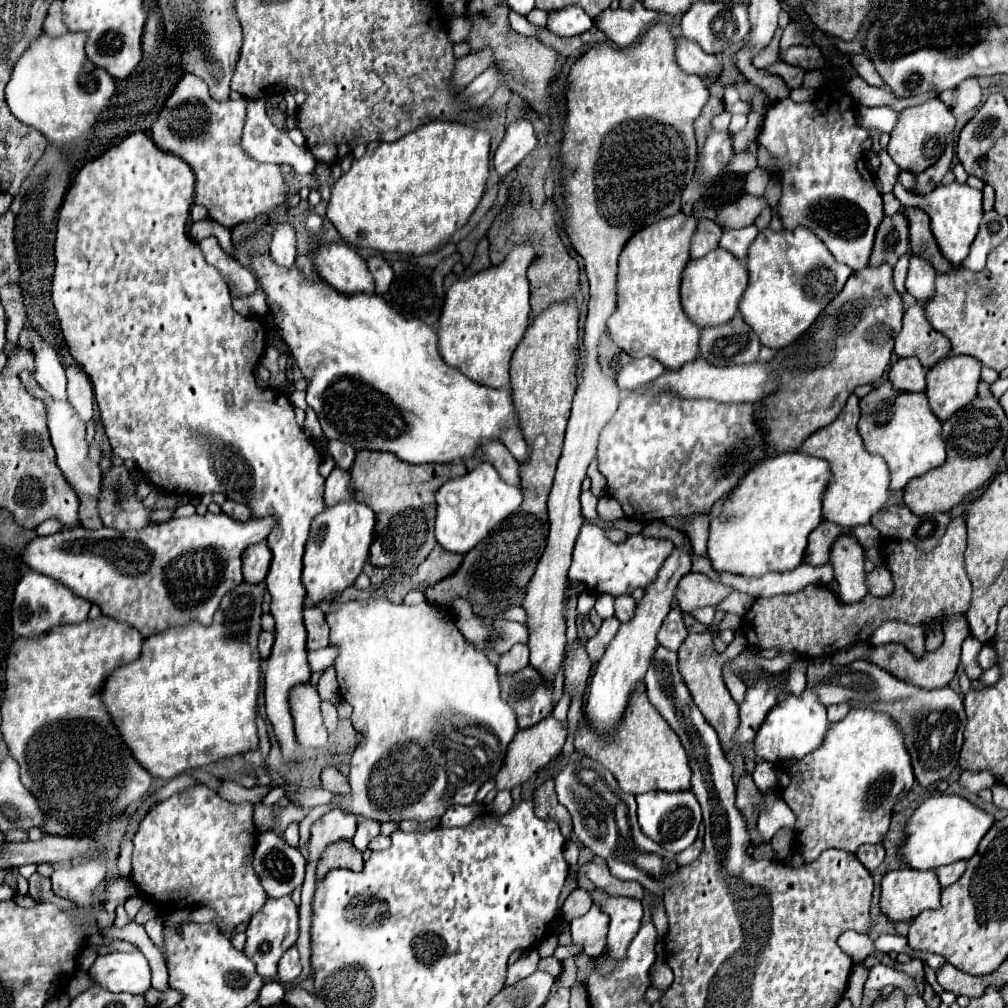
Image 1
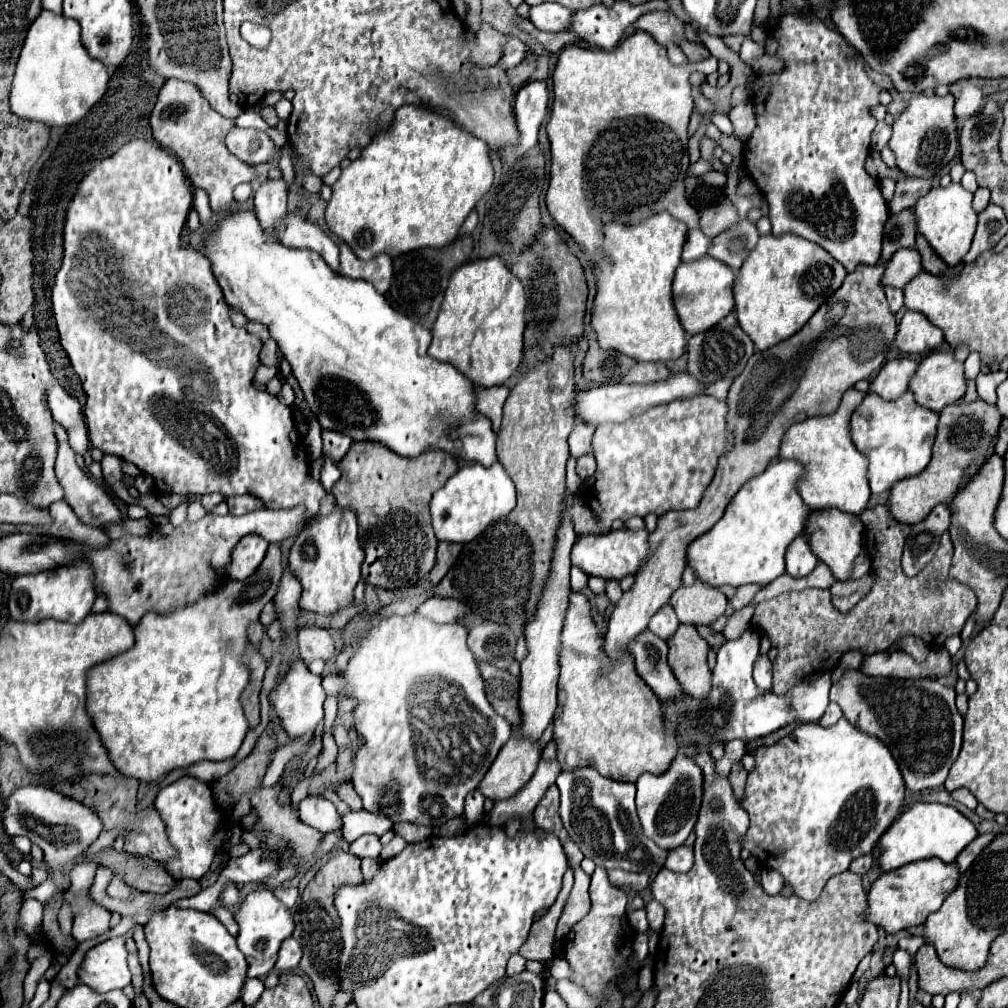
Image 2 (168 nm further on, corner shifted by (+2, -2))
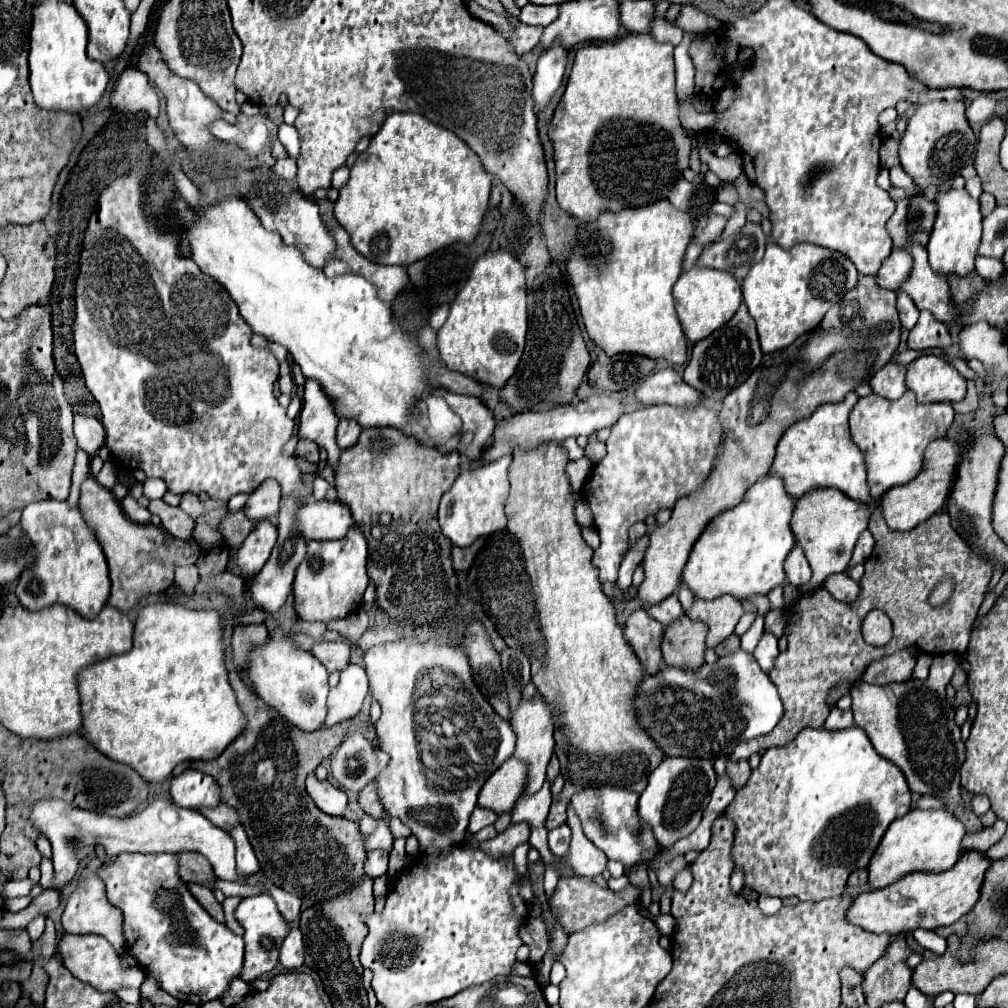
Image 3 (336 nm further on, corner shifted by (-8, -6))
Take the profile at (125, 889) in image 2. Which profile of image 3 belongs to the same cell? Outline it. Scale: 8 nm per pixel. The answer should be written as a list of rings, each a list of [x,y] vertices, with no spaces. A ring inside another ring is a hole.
[[[122,853],[110,865],[98,869],[98,877],[106,885],[108,901],[122,911],[126,951],[130,951],[138,965],[146,969],[156,983],[182,1003],[204,1005],[206,1001],[220,999],[230,981],[238,977],[244,961],[244,939],[234,935],[224,923],[212,919],[200,903],[190,895],[188,885],[178,875],[178,855],[172,853]]]

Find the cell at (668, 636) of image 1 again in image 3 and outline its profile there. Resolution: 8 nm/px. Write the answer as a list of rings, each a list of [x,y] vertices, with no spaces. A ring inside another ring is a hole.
[[[670,595],[670,597],[664,599],[662,603],[656,603],[654,607],[648,607],[648,613],[650,613],[656,621],[660,621],[664,627],[670,625],[674,619],[678,619],[678,617],[684,615],[684,611],[682,611],[680,601],[678,601],[676,595]]]

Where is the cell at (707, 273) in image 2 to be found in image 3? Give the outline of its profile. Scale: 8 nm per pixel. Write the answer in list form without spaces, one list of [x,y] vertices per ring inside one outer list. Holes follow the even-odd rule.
[[[692,267],[690,271],[684,271],[678,277],[674,285],[674,301],[676,301],[676,313],[680,317],[686,339],[690,343],[696,343],[708,337],[724,323],[728,323],[728,319],[738,311],[742,303],[742,291],[740,291],[740,283],[726,271]]]

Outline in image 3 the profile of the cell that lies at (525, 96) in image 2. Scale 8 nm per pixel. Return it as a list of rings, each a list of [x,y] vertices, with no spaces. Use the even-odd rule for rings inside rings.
[[[548,47],[546,51],[542,51],[534,75],[534,89],[532,89],[536,111],[542,111],[548,105],[550,97],[560,87],[566,61],[568,61],[568,51],[564,47]]]

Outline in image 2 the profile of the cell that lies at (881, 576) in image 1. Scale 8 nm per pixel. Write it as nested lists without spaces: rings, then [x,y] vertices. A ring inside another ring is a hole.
[[[868,573],[864,575],[864,579],[852,579],[852,581],[846,581],[846,583],[840,583],[836,581],[832,587],[830,587],[830,593],[832,593],[832,603],[842,611],[850,611],[874,585],[874,575]]]

